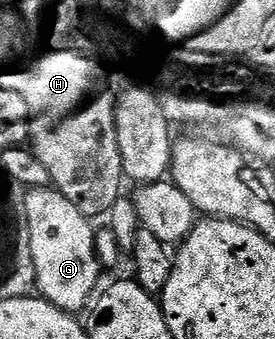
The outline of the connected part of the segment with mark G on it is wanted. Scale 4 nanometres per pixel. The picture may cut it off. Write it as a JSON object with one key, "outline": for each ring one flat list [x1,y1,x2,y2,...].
{"outline":[[33,189,27,194,24,201,24,217,28,220,26,232,30,235,30,251,34,259,34,269,36,271,36,287,39,296,49,304,61,309,63,313,80,315,80,312,88,305,88,300,92,297,92,292,96,289,96,284,100,281,100,256,96,254,96,234,97,230,92,229,93,222,66,199,52,189]]}

